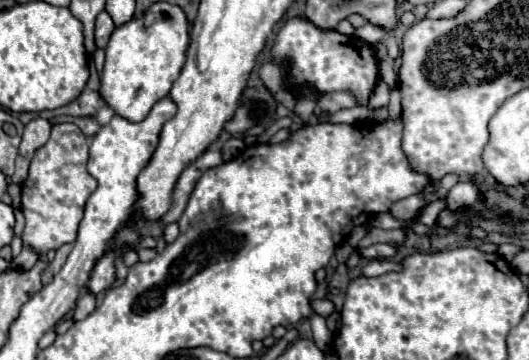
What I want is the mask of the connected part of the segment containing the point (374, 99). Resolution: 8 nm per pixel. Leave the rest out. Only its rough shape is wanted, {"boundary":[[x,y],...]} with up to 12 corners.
{"boundary":[[383,80],[371,94],[369,108],[389,104],[389,86]]}

